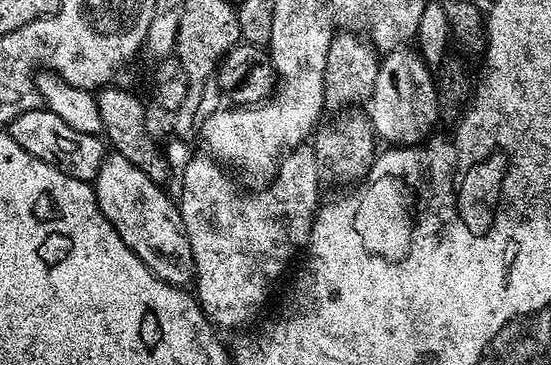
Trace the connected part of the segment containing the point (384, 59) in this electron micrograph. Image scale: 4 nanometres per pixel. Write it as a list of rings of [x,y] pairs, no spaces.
[[[400,47],[382,54],[365,112],[371,118],[376,138],[383,140],[384,137],[387,143],[395,147],[420,144],[434,130],[431,128],[435,120],[441,117],[436,78],[414,48]]]

